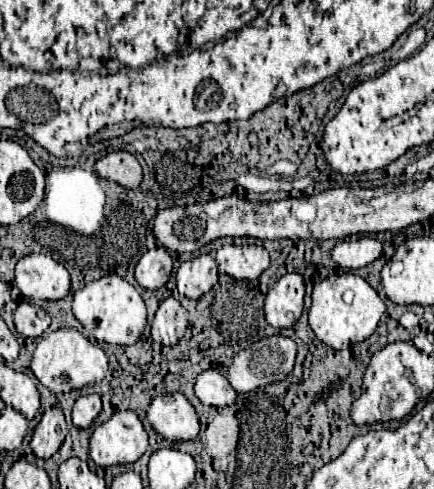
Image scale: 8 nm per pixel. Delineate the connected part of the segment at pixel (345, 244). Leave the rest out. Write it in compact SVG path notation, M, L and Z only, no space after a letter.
M362 236L356 240L342 240L330 250L332 260L346 270L362 268L382 256L382 244L374 238Z

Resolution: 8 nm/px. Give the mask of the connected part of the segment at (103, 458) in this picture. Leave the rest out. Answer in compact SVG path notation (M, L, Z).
M124 410L98 424L88 444L94 464L106 468L136 462L148 450L148 434L144 432L140 418L134 412Z

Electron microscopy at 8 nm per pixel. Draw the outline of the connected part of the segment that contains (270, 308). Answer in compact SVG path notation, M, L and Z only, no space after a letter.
M284 274L266 294L264 316L274 328L290 328L298 322L304 308L304 278Z

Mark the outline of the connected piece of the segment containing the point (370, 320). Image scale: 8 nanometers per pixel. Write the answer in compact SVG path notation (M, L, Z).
M332 274L312 290L312 306L308 310L308 322L318 340L326 346L340 350L346 344L356 344L376 330L386 306L378 292L360 276L354 274Z

